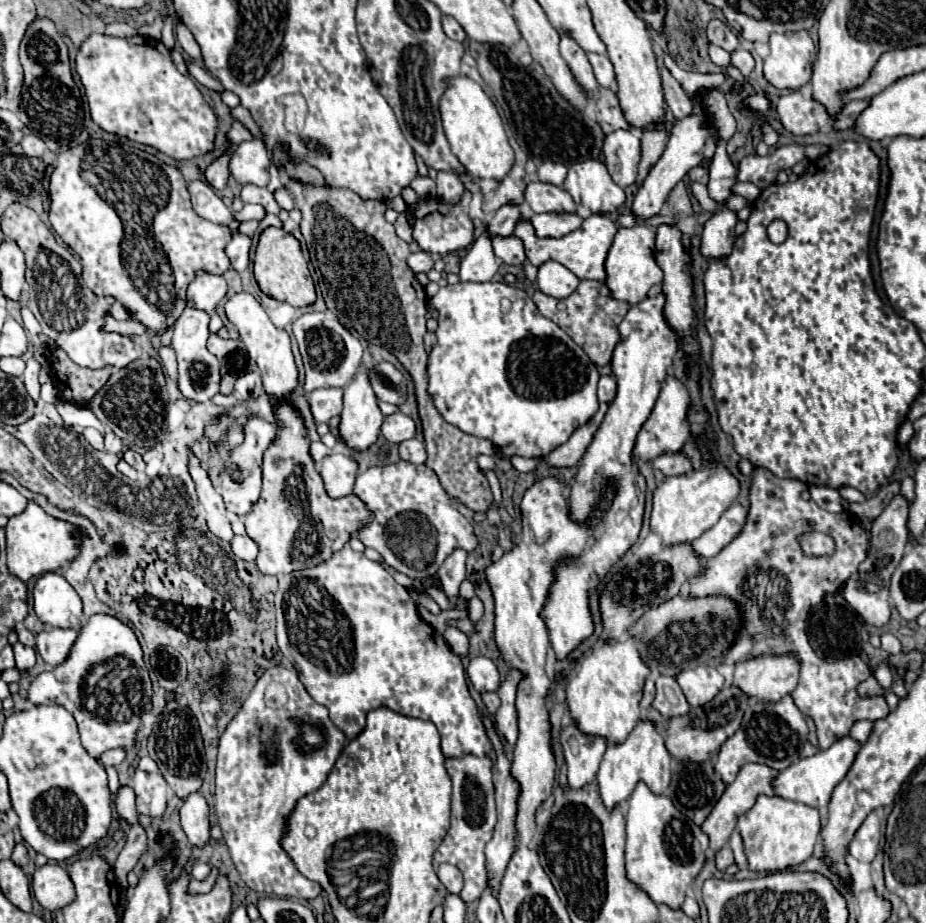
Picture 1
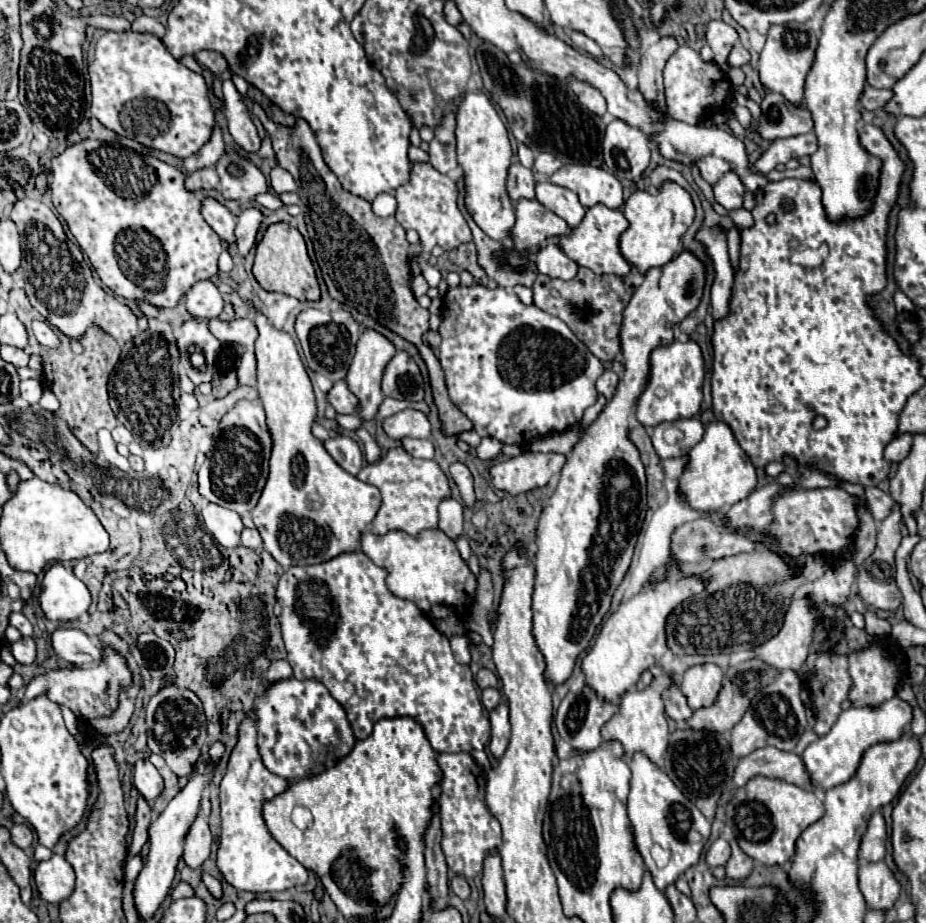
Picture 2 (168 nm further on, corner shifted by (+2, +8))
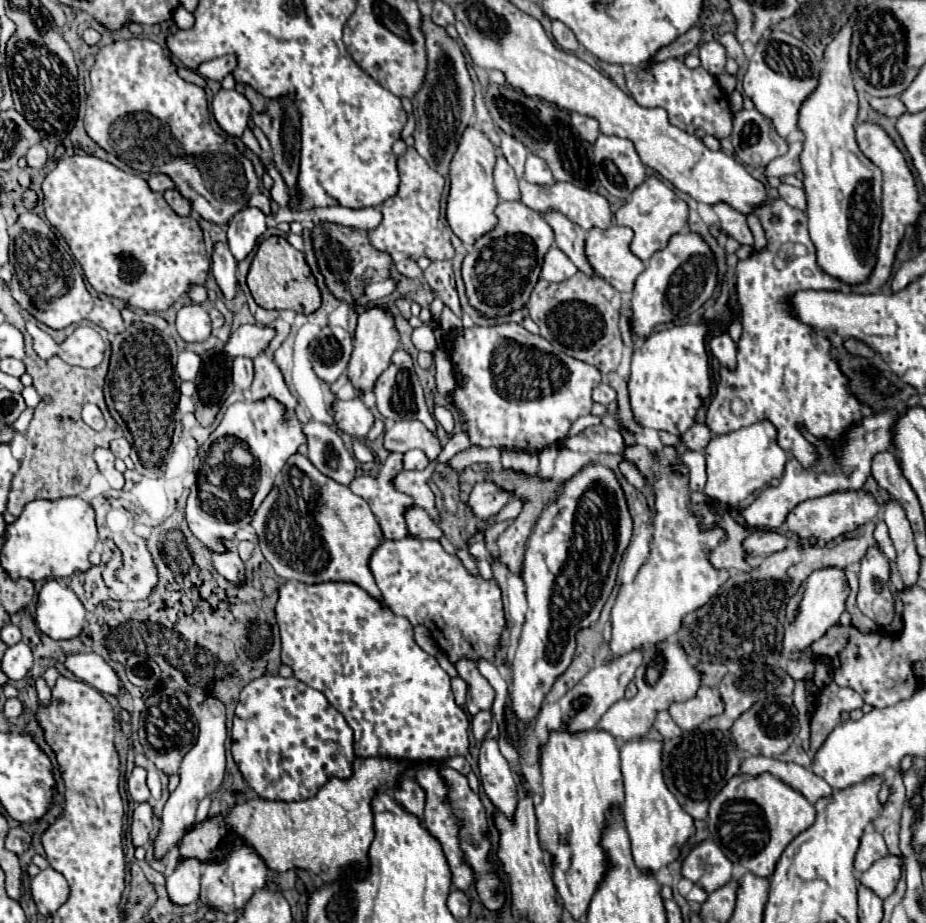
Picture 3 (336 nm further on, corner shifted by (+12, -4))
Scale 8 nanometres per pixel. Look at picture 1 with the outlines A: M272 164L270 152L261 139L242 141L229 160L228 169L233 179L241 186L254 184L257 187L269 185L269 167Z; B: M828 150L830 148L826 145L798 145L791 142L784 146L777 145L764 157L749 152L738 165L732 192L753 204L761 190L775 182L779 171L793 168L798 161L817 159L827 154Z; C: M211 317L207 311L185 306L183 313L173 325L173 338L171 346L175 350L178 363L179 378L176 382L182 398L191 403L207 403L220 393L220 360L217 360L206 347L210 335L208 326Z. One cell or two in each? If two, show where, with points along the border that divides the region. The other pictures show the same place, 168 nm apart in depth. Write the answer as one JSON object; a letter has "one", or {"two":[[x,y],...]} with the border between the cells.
{"A":"one","B":{"two":[[736,182],[750,181],[761,189]]},"C":"one"}

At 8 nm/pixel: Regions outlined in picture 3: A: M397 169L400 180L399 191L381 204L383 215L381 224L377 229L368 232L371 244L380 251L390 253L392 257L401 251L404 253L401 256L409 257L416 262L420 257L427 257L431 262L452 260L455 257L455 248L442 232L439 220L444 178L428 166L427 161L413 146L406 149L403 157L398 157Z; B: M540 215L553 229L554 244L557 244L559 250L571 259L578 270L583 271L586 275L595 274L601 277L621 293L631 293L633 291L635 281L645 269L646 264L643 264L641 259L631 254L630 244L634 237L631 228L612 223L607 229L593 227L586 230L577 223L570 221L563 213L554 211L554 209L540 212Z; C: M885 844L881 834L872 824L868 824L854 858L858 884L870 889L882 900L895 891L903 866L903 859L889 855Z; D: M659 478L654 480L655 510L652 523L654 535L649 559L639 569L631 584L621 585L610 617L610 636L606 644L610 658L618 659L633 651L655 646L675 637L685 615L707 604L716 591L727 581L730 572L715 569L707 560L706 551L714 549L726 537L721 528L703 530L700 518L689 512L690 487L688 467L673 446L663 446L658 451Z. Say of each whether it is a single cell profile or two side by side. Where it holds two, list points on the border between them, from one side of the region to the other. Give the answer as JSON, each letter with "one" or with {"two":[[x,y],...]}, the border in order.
{"A":"one","B":{"two":[[587,230],[583,244],[583,254],[594,273]]},"C":{"two":[[888,854],[873,862],[857,875]]},"D":"one"}

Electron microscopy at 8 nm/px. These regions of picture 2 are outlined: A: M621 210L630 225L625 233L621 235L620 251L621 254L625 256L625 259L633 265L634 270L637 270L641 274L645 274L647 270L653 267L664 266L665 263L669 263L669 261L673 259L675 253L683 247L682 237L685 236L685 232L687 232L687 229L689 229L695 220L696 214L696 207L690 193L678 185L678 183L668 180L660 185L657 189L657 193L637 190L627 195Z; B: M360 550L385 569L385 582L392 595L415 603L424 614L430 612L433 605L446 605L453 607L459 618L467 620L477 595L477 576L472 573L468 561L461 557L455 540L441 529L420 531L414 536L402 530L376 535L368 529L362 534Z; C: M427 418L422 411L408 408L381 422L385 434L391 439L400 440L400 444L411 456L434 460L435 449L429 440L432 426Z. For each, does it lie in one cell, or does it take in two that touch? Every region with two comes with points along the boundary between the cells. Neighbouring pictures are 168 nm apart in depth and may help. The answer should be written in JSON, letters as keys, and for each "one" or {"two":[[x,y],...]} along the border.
{"A":"one","B":"one","C":{"two":[[428,439],[405,436],[400,440]]}}

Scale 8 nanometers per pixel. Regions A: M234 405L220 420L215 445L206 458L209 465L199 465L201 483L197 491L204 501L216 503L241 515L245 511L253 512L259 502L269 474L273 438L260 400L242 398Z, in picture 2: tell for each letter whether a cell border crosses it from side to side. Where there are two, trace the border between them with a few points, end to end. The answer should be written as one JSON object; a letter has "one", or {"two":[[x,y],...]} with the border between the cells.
{"A":"one"}

